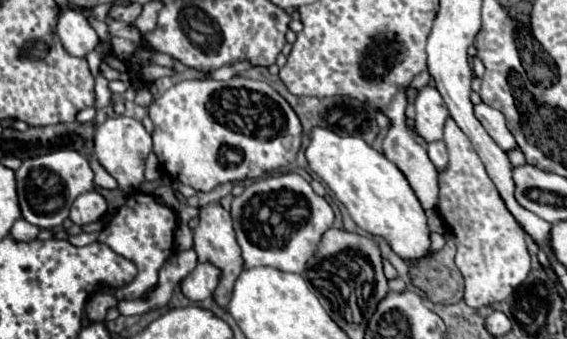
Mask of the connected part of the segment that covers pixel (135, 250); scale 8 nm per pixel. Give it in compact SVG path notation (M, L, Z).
M133 191L127 197L125 205L119 207L115 217L109 221L107 227L103 227L97 239L99 243L111 247L117 255L133 261L137 267L135 279L129 285L115 289L113 295L117 299L139 299L157 283L159 269L163 267L167 257L175 251L175 229L177 229L177 213L165 203L161 203L155 195Z

